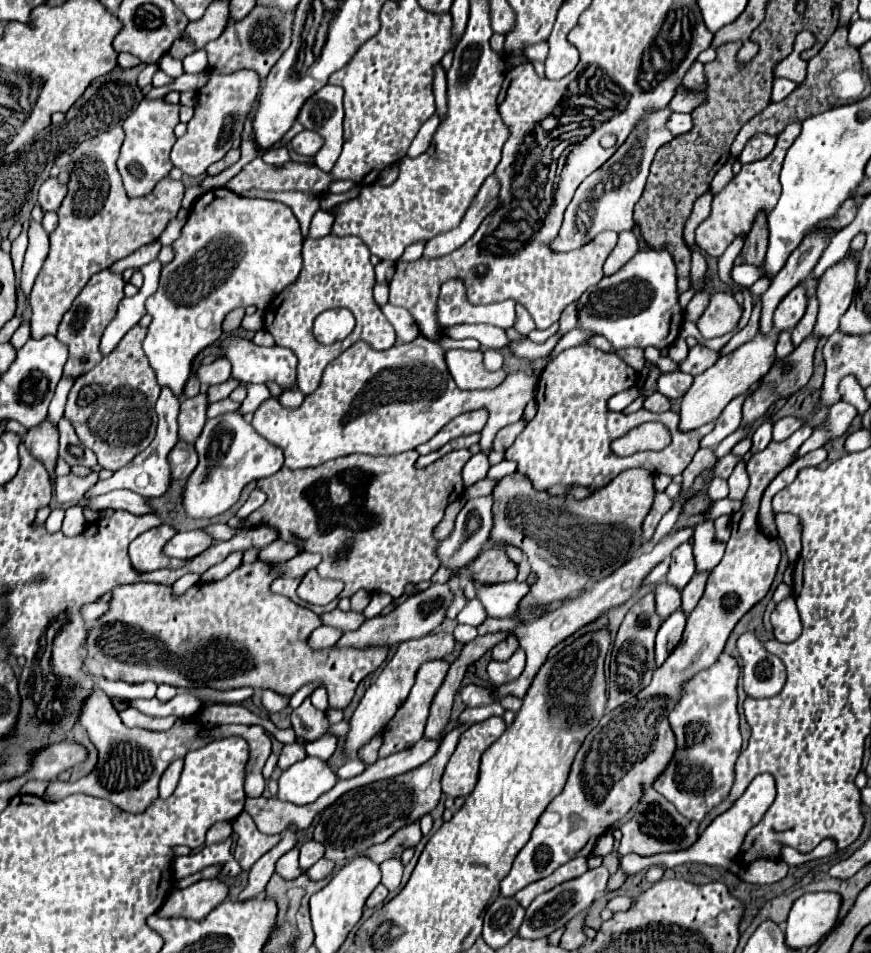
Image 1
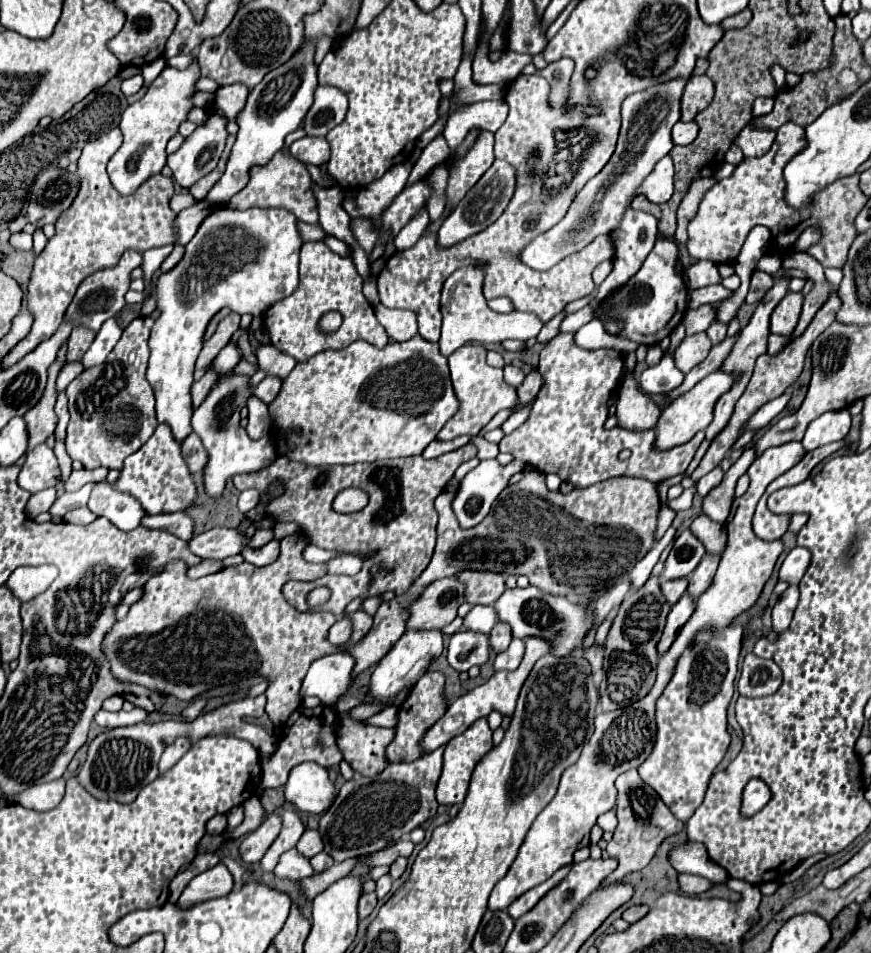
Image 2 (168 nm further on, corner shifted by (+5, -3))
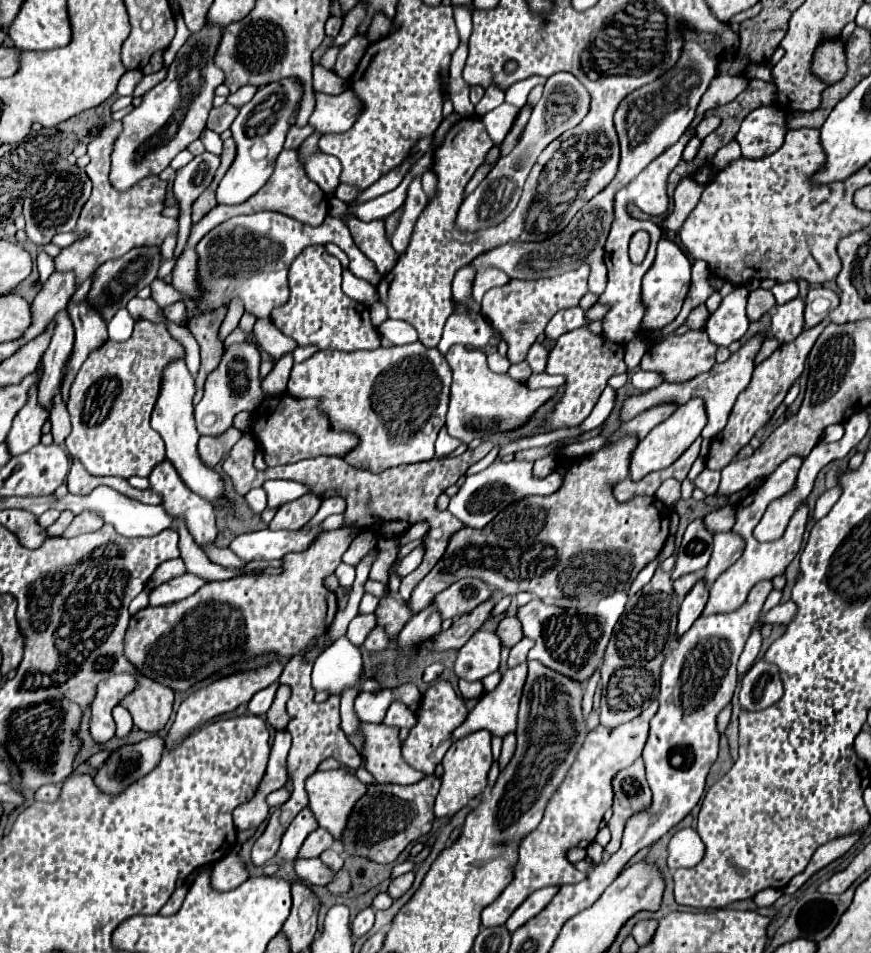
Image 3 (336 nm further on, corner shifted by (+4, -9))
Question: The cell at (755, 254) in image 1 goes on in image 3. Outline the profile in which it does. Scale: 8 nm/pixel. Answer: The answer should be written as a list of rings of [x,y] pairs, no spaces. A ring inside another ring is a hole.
[[[759,287],[759,289],[755,289],[755,291],[749,293],[747,317],[749,317],[751,321],[757,321],[757,319],[761,319],[763,313],[767,313],[767,311],[773,309],[773,307],[775,307],[775,297],[773,297],[773,293],[771,293],[769,289]]]

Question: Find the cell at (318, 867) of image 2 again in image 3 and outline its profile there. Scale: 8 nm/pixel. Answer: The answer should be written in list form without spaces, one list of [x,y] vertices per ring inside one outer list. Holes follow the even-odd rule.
[[[327,849],[325,853],[321,853],[321,857],[319,857],[329,869],[333,869],[335,873],[343,867],[343,857],[335,851],[335,849]]]

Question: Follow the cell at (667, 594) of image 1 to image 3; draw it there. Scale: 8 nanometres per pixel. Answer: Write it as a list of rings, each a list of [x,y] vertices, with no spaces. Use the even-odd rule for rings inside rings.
[[[691,573],[691,575],[685,575],[677,581],[673,581],[673,589],[675,589],[675,595],[683,601],[685,595],[691,591],[691,587],[701,579],[701,573]]]

